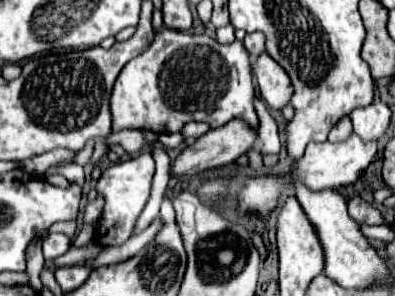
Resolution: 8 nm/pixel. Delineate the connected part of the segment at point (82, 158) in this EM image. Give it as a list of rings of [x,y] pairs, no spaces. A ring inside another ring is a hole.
[[[89,139],[83,151],[79,152],[73,159],[65,161],[65,163],[76,163],[85,166],[89,162],[89,159],[91,158],[94,145],[95,145],[95,139]]]

